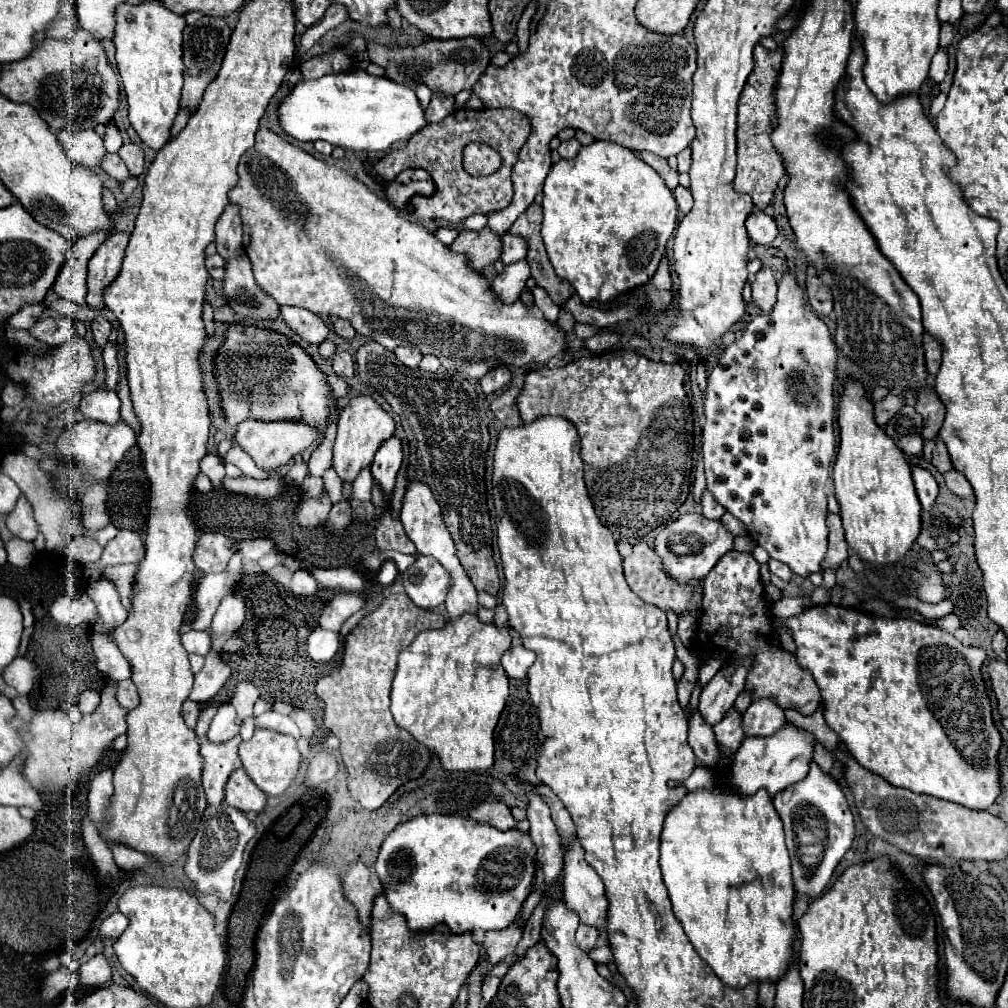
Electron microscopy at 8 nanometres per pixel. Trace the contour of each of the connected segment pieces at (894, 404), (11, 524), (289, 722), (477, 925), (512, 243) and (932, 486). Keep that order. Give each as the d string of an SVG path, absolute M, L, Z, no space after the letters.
M887 394L881 402L875 404L875 420L877 420L877 424L885 426L903 406L905 406L905 396Z
M21 496L17 500L17 506L13 508L13 512L7 516L7 528L11 530L13 536L33 542L37 538L37 522L33 518L33 510L29 506L29 502Z
M265 712L261 716L257 716L257 728L269 728L269 730L275 730L275 732L281 732L281 734L289 734L293 738L301 738L301 732L295 724L295 720L291 716L283 716L279 712Z
M417 816L405 824L399 824L381 844L375 870L385 886L385 896L391 908L407 918L407 926L413 932L429 930L437 924L447 924L451 932L473 930L503 930L509 926L521 904L531 892L531 884L537 870L537 850L529 834L511 828L501 832L489 824L479 824L461 816Z
M509 232L503 234L503 254L501 254L501 260L505 264L511 264L511 262L517 262L517 260L523 260L527 256L527 238L523 236L513 236Z
M913 466L913 482L915 482L917 496L919 496L919 502L921 502L923 510L929 510L933 506L935 498L937 498L937 482L935 482L935 478L931 476L929 470Z

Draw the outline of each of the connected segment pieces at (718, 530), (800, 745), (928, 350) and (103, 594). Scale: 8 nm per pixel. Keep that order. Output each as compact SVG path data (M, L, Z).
M683 514L655 538L655 552L663 558L669 574L679 582L689 582L693 578L705 578L709 570L719 562L723 554L733 548L735 536L719 520L703 518L701 514Z
M785 724L781 730L777 730L771 736L765 738L745 738L741 748L735 754L735 760L731 764L729 776L723 778L723 782L729 782L731 788L739 790L741 794L755 794L759 788L767 788L771 796L777 792L789 788L791 784L803 780L809 774L809 764L813 762L813 748L815 748L815 736L795 724Z
M923 334L923 348L925 348L925 368L931 378L937 376L941 366L941 344L931 336Z
M101 576L97 582L91 582L87 594L99 610L99 622L93 626L95 632L111 632L111 628L127 620L127 610L123 608L119 592L111 578Z

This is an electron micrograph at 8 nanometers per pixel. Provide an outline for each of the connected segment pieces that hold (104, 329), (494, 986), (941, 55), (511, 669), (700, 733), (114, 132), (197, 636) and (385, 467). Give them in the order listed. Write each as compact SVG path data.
M99 314L95 320L93 320L93 340L95 340L95 344L99 346L99 348L105 348L105 344L107 344L107 338L109 338L109 334L111 334L111 324L109 324L109 320L103 316L103 314Z
M491 976L491 978L487 978L487 980L483 982L481 994L483 994L483 1000L485 1000L485 1002L491 1002L491 998L493 998L493 996L497 994L497 990L499 990L499 984L501 984L501 980L495 978L495 976Z
M939 48L937 54L933 56L929 76L931 76L931 80L933 80L935 84L939 84L939 82L943 82L945 74L947 74L947 52L945 52L943 48Z
M513 646L503 654L503 668L509 678L523 680L527 676L529 666L535 662L535 652L523 648L523 646Z
M693 710L689 716L689 746L705 766L713 766L713 760L719 758L713 728L703 720L699 710Z
M113 122L107 124L107 130L105 130L103 140L105 140L105 150L107 150L107 152L117 152L117 150L123 146L121 132L119 132L119 128L117 128Z
M187 632L181 636L181 644L187 652L193 652L193 654L199 654L199 656L205 656L209 650L211 650L211 636L209 632Z
M391 436L389 440L379 446L373 462L371 462L371 474L381 484L381 490L385 496L393 492L397 472L403 464L403 442L397 436Z

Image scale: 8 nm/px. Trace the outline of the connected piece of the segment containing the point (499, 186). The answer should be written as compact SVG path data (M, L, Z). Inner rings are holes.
M461 108L451 112L443 122L427 124L423 130L415 132L405 148L391 150L375 164L375 172L379 176L397 176L405 168L423 168L431 174L435 192L429 198L417 196L411 200L413 216L417 220L449 220L461 224L471 214L491 214L503 210L511 204L513 198L513 184L511 184L511 168L517 162L521 146L527 142L531 134L529 118L513 108ZM469 142L485 142L495 148L503 156L503 166L491 174L489 178L471 178L463 166L463 148Z

